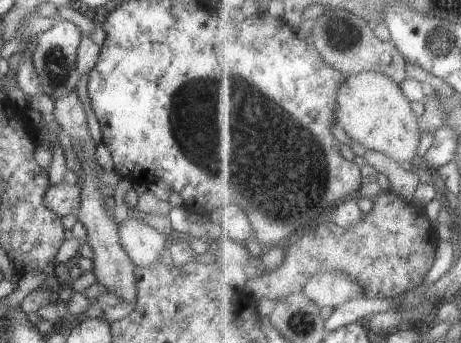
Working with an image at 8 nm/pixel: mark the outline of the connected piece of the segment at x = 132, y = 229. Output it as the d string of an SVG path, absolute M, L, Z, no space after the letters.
M129 215L125 221L117 222L117 231L123 249L135 266L149 267L161 261L167 237L147 222Z

